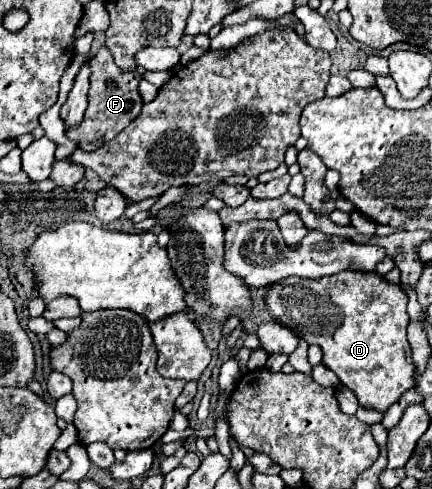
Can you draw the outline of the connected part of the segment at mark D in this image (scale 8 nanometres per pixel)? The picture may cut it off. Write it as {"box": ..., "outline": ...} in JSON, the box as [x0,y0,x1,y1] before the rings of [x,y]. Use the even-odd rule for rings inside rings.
{"box":[268,271,416,413],"outline":[[[340,271],[340,275],[330,275],[328,279],[300,279],[288,277],[268,287],[268,311],[276,321],[284,327],[292,329],[294,335],[304,339],[308,345],[318,345],[322,349],[322,363],[336,373],[342,385],[346,385],[360,401],[360,407],[374,409],[378,413],[386,413],[390,405],[394,405],[404,391],[416,385],[414,381],[414,361],[412,349],[406,339],[408,327],[408,297],[400,289],[400,285],[388,283],[378,273],[364,271]]]}

